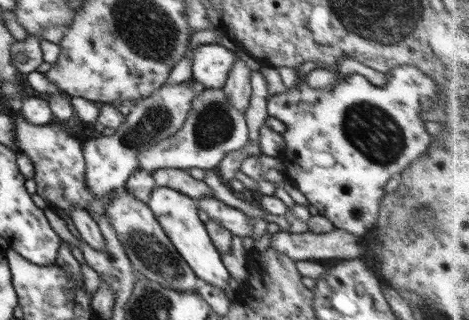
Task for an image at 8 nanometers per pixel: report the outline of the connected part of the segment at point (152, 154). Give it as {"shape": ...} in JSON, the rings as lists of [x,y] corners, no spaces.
{"shape":[[[204,87],[203,91],[191,100],[184,126],[156,146],[139,152],[136,158],[139,160],[140,169],[149,173],[165,168],[199,168],[206,171],[218,167],[228,153],[249,146],[248,125],[244,114],[225,99],[223,88]]]}

